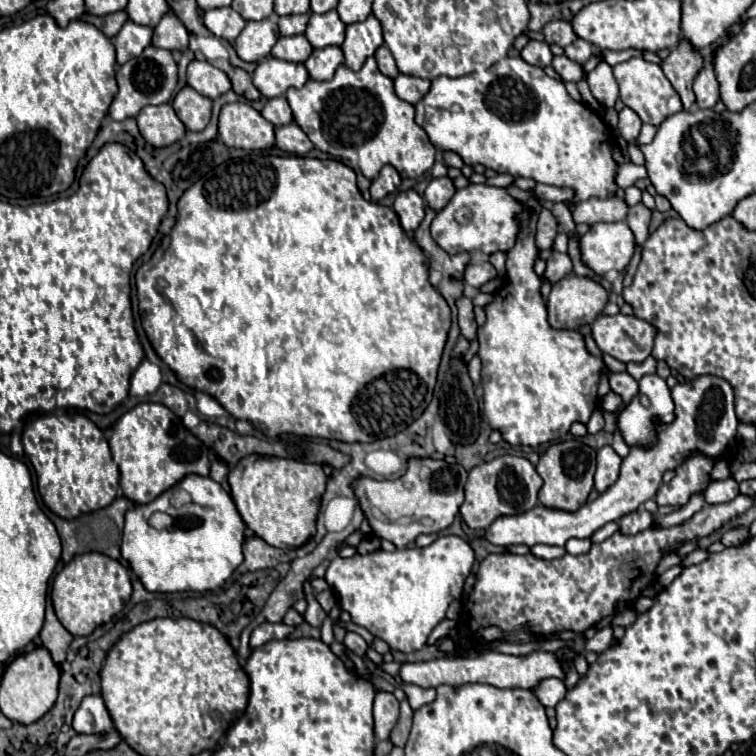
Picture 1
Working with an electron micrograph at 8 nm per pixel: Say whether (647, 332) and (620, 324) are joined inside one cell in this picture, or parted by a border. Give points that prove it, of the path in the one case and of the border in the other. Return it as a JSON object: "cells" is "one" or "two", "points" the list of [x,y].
{"cells":"one","points":[[642,342],[636,336]]}

